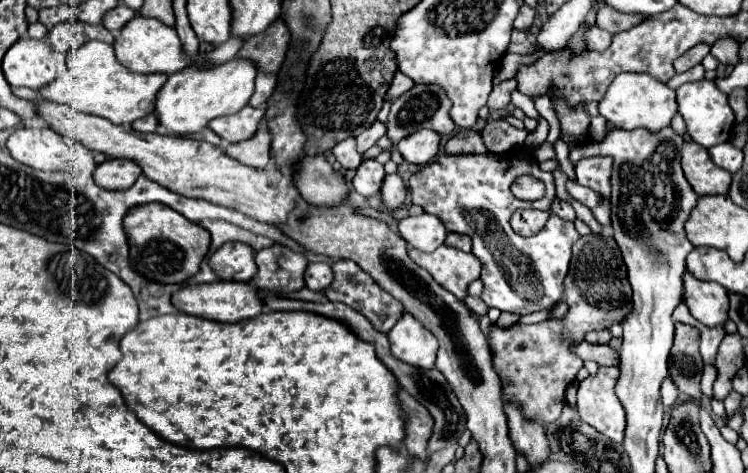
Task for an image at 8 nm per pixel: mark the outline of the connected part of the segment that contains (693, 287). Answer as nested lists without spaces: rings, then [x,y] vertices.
[[[685,273],[683,281],[685,281],[685,303],[691,315],[707,327],[717,327],[717,325],[723,327],[725,321],[729,319],[727,291],[719,287],[719,283],[697,281],[689,273]]]

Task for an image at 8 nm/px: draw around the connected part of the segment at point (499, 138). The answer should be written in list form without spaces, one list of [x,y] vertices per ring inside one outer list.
[[[493,121],[493,123],[487,123],[481,135],[489,151],[503,153],[503,151],[515,151],[515,147],[521,147],[525,143],[527,131],[515,129],[507,121]]]

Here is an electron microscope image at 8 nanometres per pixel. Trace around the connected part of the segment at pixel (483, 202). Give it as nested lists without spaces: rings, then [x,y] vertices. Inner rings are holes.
[[[485,153],[485,155],[459,155],[459,157],[443,155],[435,163],[421,167],[421,171],[409,179],[409,187],[411,187],[411,195],[413,195],[415,205],[421,205],[427,213],[439,217],[443,221],[443,225],[447,227],[447,231],[465,233],[473,239],[473,255],[483,263],[481,279],[483,279],[485,287],[483,287],[481,299],[489,307],[497,307],[501,311],[513,311],[517,315],[527,315],[533,311],[551,309],[563,299],[563,279],[565,279],[567,269],[569,269],[571,247],[579,239],[579,233],[575,231],[573,223],[563,221],[557,215],[551,215],[549,221],[545,223],[545,227],[533,237],[517,235],[509,225],[511,215],[517,209],[521,209],[523,203],[525,203],[523,207],[545,211],[545,209],[549,209],[549,205],[555,197],[553,175],[543,173],[533,157],[527,157],[521,161],[517,157],[517,153],[507,153],[507,155]],[[521,175],[533,175],[535,179],[545,183],[545,195],[539,201],[521,201],[511,193],[513,181]]]

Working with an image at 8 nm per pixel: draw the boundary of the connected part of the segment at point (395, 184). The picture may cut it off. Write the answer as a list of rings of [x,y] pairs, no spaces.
[[[399,173],[387,175],[383,181],[383,187],[381,187],[381,197],[383,197],[385,205],[389,209],[397,209],[405,201],[405,195],[407,195],[407,187],[405,187],[405,181],[401,179],[401,175]]]

